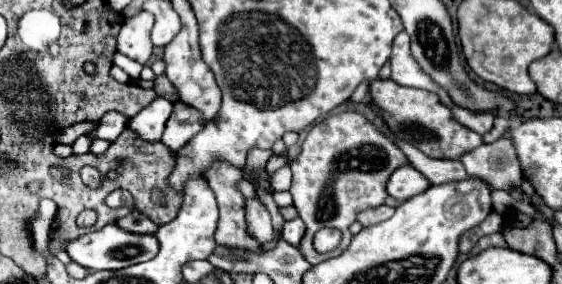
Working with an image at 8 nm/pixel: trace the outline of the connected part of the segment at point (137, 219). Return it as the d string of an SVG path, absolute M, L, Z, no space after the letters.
M138 210L136 212L130 212L124 218L120 218L116 224L120 228L124 228L128 232L136 232L136 234L154 234L158 230L158 226L152 224L152 220L148 220L146 216L142 216Z

